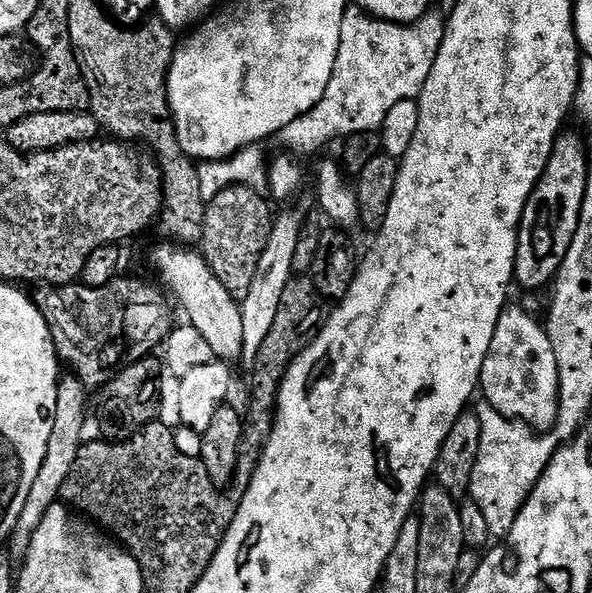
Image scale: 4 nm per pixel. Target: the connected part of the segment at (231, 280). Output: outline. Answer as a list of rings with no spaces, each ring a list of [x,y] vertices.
[[[232,184],[224,187],[205,204],[198,249],[211,272],[233,295],[243,295],[248,291],[258,259],[270,237],[274,212],[268,205],[269,200],[266,197],[265,200],[260,194],[262,193],[257,188]]]

